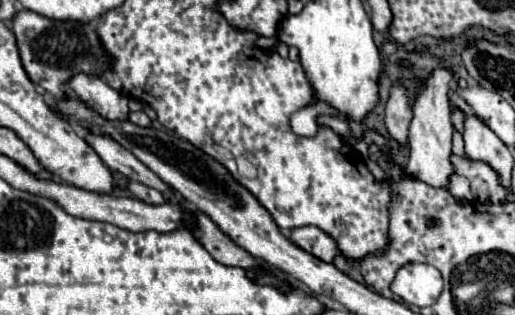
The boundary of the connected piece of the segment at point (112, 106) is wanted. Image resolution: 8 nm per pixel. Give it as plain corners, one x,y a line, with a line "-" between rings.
78,74
70,80
70,90
94,112
98,112
106,120
128,120
128,98
110,88
102,78
90,78
86,74

